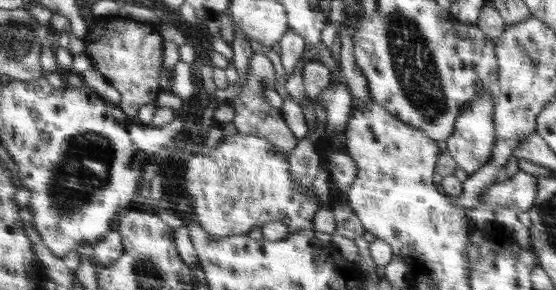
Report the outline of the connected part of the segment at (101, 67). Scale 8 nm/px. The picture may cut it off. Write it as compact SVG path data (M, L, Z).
M152 16L99 17L89 24L83 43L83 47L86 47L85 55L91 60L96 71L100 71L121 93L121 102L117 106L119 113L123 116L132 115L136 117L136 121L140 121L140 109L144 109L144 105L155 104L160 93L165 92L160 77L168 40L164 40L164 33L160 32L160 23L155 22Z

